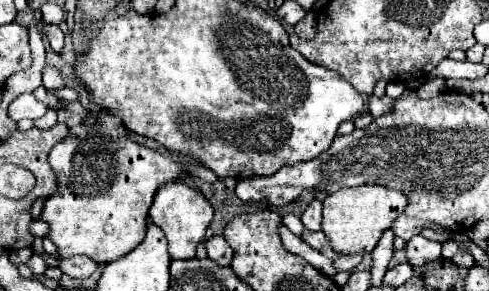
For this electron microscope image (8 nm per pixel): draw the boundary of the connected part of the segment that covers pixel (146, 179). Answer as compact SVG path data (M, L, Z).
M111 110L89 112L85 120L69 128L67 138L61 140L57 146L53 146L49 152L49 164L57 174L59 188L51 198L45 200L41 220L49 224L47 236L55 242L59 258L71 258L75 254L83 254L93 258L97 264L107 264L137 248L147 234L149 208L157 190L163 184L177 182L187 174L187 170L181 166L183 162L197 164L197 160L191 154L179 154L179 160L173 160L159 150L139 144L129 136L117 112Z

